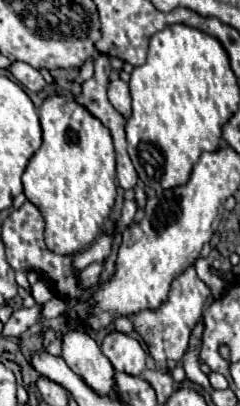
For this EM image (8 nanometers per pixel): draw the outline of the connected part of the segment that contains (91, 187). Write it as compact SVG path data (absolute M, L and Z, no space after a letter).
M51 96L39 108L39 120L43 130L43 144L31 156L21 182L23 194L29 202L33 202L43 220L45 220L45 244L55 254L79 254L85 252L95 238L103 232L105 224L111 220L111 210L117 198L117 182L115 182L115 150L109 130L83 110L75 100L67 100L65 96Z

